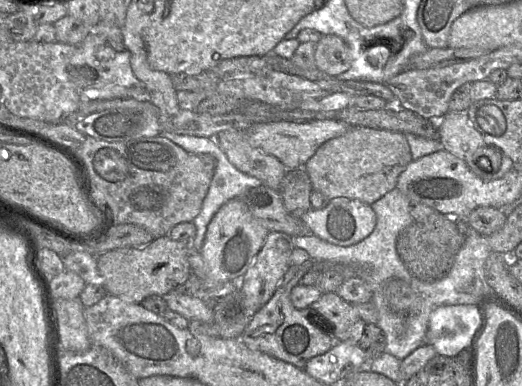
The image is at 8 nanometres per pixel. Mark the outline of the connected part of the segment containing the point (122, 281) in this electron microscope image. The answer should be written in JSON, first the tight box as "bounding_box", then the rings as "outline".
{"bounding_box":[97,235,191,304],"outline":[[[168,235],[153,239],[139,248],[122,248],[97,255],[97,267],[108,294],[140,304],[149,296],[164,296],[191,274],[187,261],[188,247]]]}

